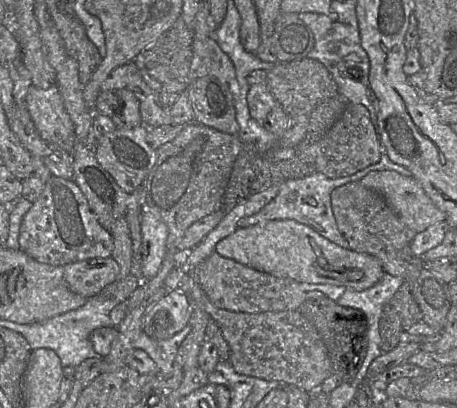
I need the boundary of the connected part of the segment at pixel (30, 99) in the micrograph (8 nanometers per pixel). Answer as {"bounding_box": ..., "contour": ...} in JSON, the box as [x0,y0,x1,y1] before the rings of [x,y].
{"bounding_box":[24,84,77,153],"contour":[[[31,84],[24,105],[40,136],[49,145],[58,145],[72,153],[77,141],[75,127],[57,85],[41,89]]]}

